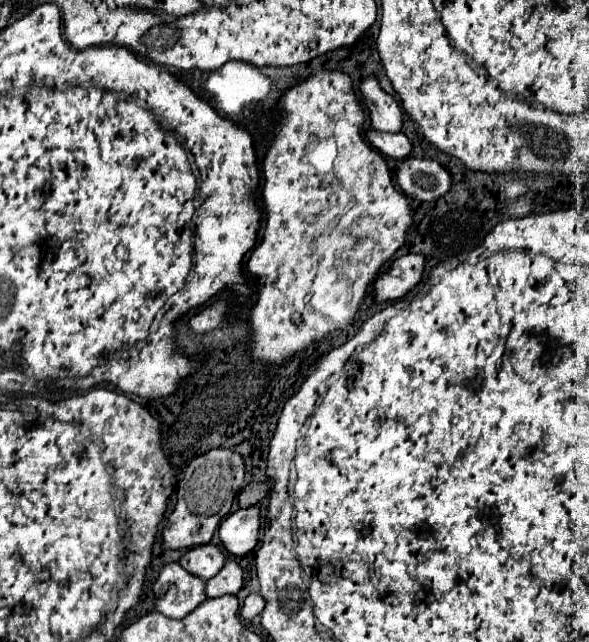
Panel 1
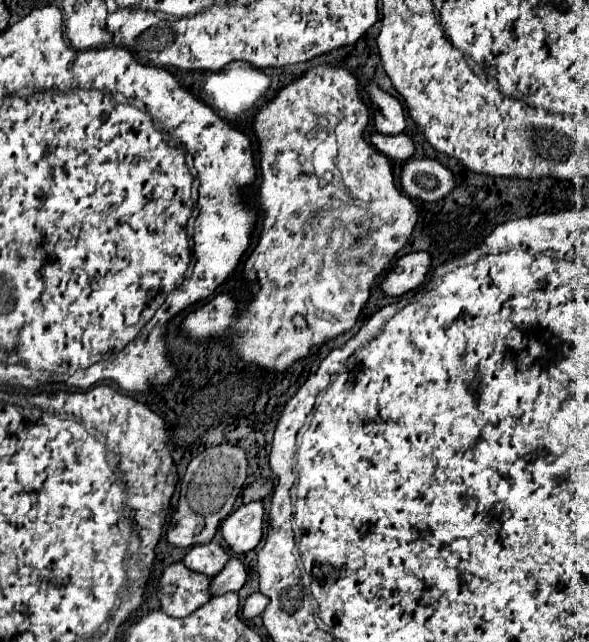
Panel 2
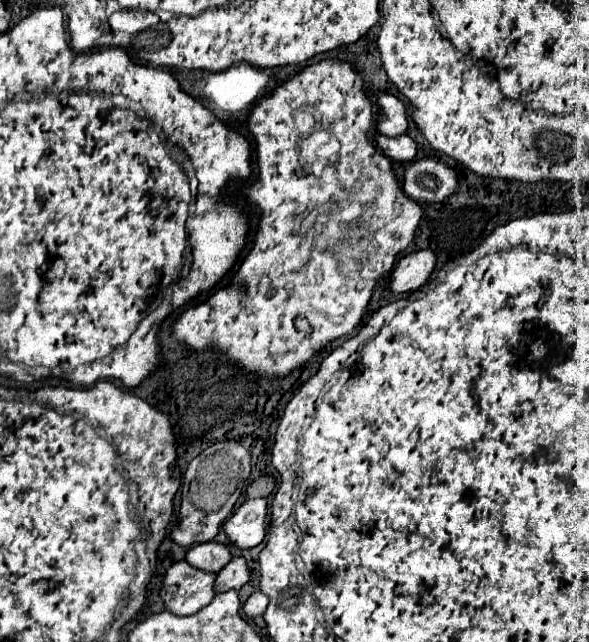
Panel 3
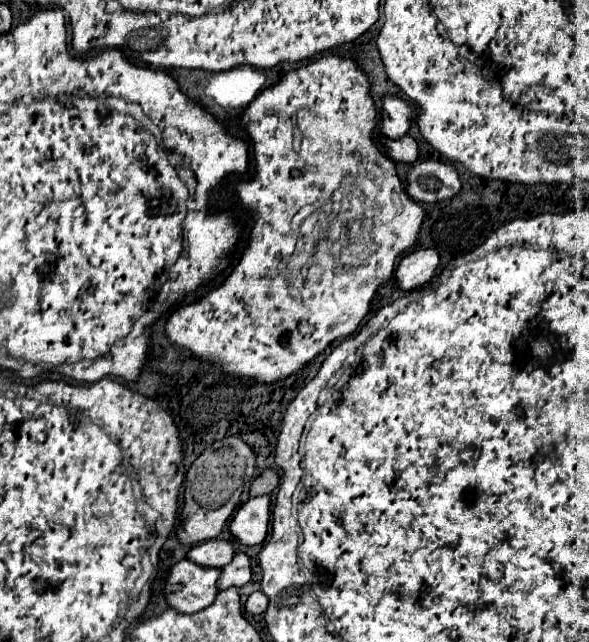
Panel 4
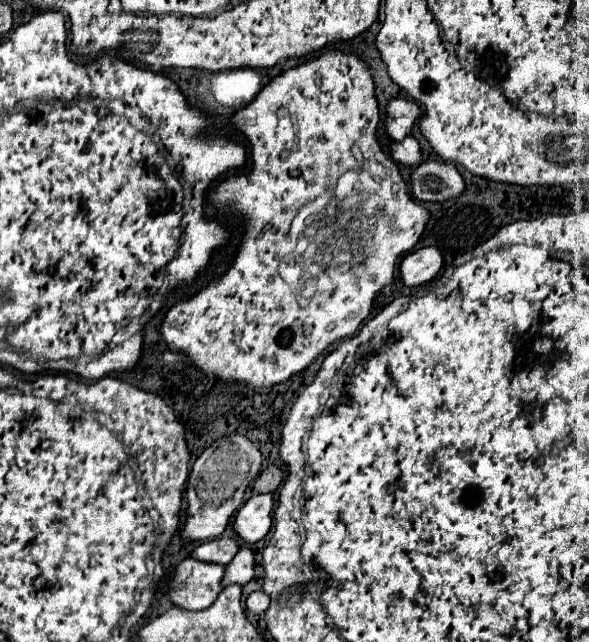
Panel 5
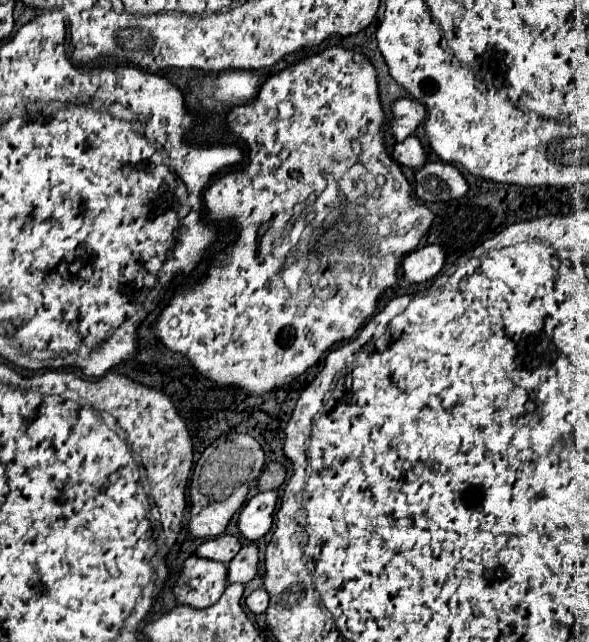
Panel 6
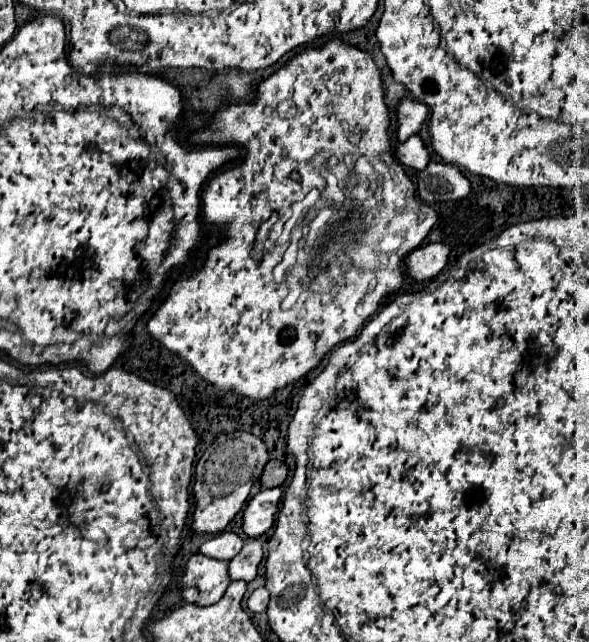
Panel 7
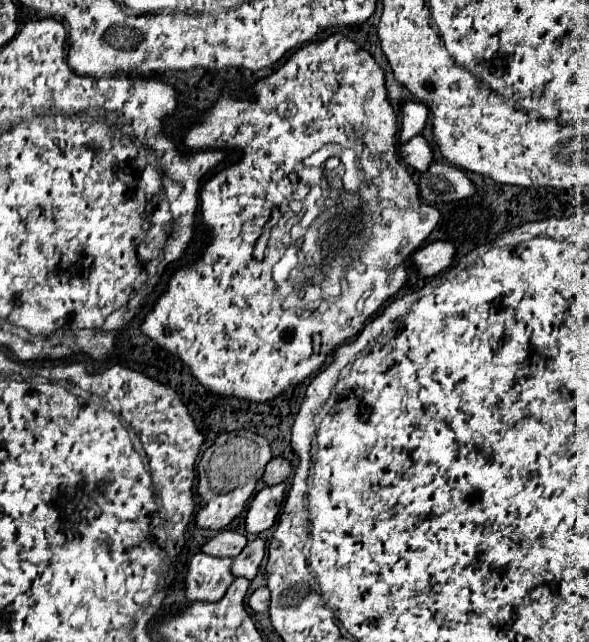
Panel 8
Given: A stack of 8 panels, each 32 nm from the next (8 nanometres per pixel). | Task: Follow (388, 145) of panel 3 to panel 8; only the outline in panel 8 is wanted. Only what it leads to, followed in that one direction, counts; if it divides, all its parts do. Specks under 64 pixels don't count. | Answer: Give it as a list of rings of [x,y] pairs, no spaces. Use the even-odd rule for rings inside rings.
[[[414,136],[412,140],[400,146],[400,158],[418,172],[424,172],[432,162],[432,150],[422,136]]]

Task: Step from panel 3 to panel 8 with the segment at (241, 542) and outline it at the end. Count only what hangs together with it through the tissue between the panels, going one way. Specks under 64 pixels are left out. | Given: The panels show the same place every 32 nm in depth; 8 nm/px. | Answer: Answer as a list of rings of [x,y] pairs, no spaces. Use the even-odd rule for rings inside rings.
[[[276,484],[260,490],[254,496],[244,520],[248,534],[262,534],[274,526],[284,500],[284,490],[286,490],[286,484]]]

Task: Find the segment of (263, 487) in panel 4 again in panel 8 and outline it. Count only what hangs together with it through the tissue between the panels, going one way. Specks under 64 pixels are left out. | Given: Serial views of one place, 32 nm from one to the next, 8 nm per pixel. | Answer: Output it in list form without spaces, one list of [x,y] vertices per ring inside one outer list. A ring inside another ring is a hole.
[[[272,458],[266,466],[266,472],[264,472],[262,480],[264,480],[266,486],[274,486],[274,484],[286,482],[290,474],[292,474],[292,466],[286,458]]]

